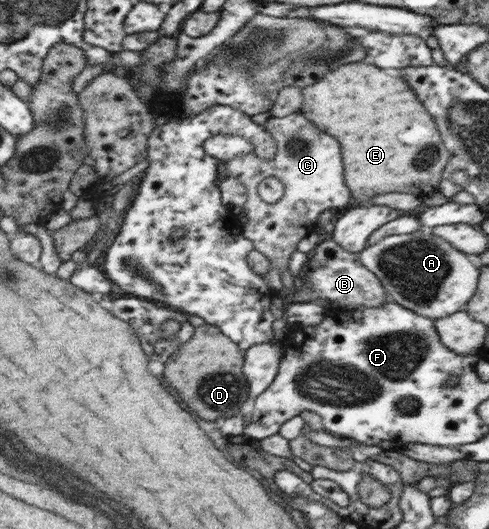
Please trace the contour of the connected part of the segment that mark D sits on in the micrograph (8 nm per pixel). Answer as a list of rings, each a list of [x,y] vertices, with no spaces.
[[[206,324],[196,327],[196,333],[192,335],[190,341],[182,345],[180,351],[166,361],[163,373],[166,381],[182,395],[184,403],[194,413],[198,413],[206,421],[216,421],[220,417],[230,418],[238,415],[242,404],[250,398],[242,365],[244,355],[238,351],[238,344],[226,337],[220,328]]]

